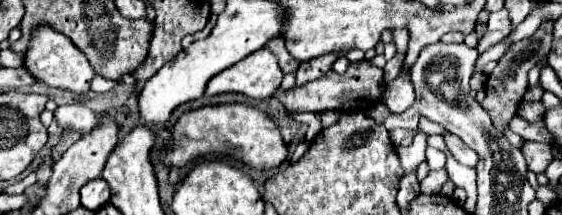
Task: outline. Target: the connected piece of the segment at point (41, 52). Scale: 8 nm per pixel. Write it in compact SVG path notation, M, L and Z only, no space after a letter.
M42 24L36 26L32 32L32 38L30 38L28 50L26 50L26 58L24 58L24 66L40 82L44 82L52 88L66 88L66 90L72 90L78 94L86 94L90 90L90 82L94 78L94 70L92 70L90 62L70 42L70 38L66 38L64 34L56 32L54 28L42 26Z

